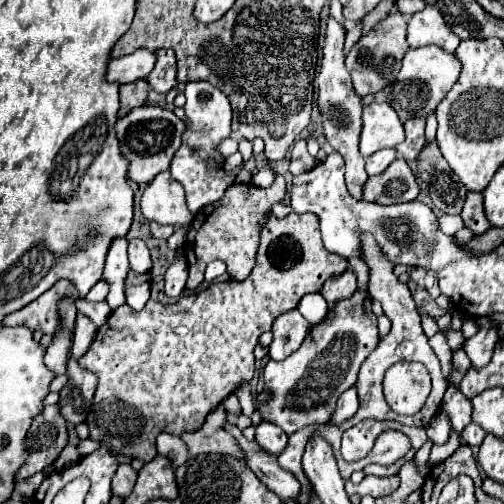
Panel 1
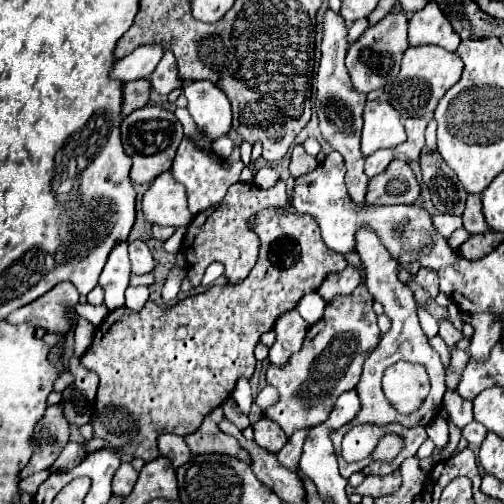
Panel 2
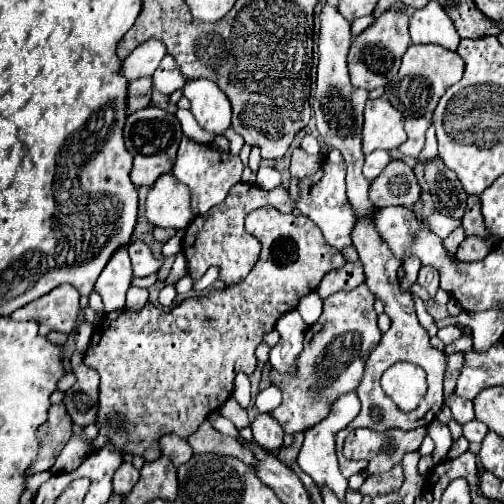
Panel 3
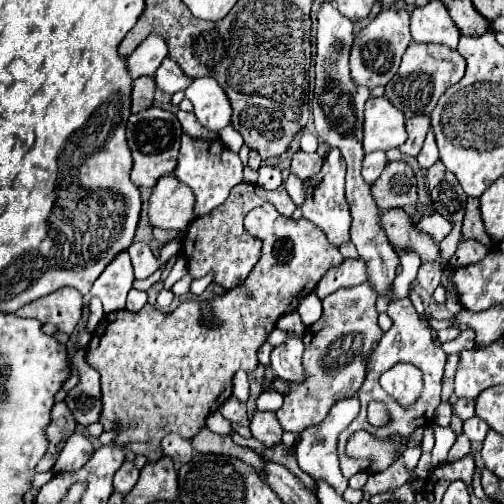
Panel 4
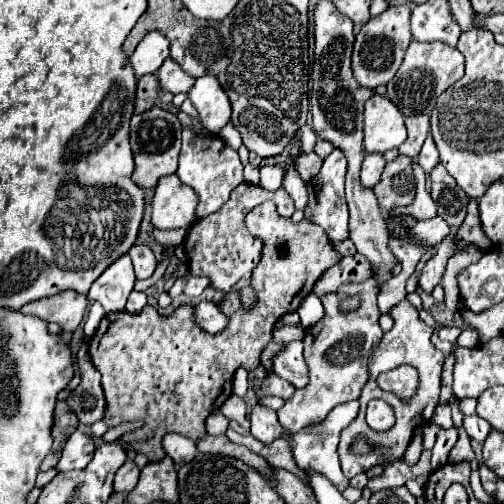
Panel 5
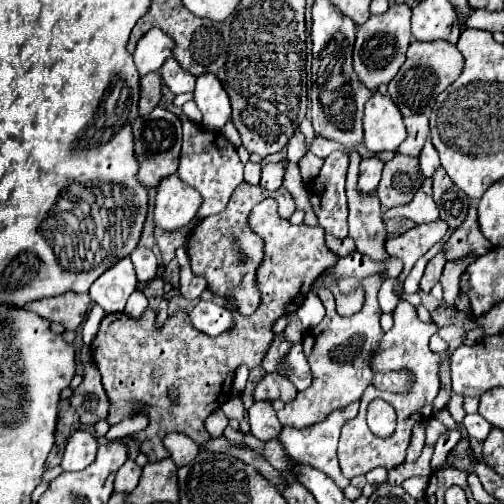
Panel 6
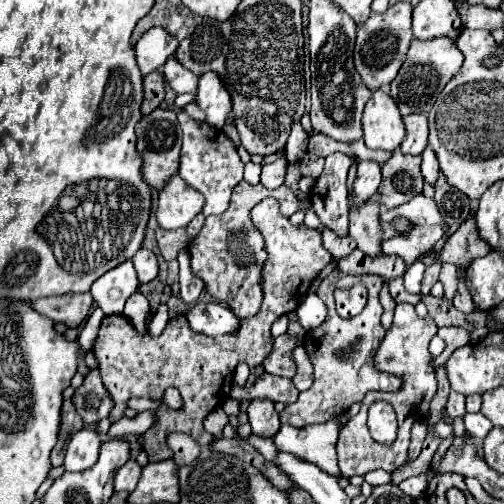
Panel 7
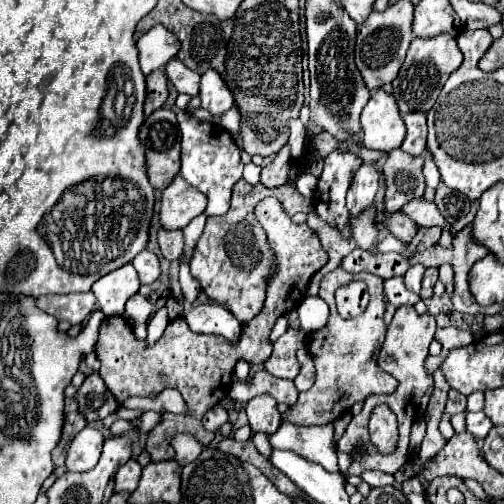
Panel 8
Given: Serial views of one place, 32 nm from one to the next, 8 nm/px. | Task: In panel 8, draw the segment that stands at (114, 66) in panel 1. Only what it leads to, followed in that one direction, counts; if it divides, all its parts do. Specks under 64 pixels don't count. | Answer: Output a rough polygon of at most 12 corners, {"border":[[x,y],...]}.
{"border":[[158,24],[138,38],[142,72],[166,66],[180,42]]}

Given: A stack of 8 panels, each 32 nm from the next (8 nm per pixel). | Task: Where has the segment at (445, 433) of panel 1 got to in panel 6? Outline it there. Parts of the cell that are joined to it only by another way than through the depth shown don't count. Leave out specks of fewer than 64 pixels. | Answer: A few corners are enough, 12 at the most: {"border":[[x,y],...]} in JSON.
{"border":[[454,428],[438,439],[431,459],[432,470],[440,470],[461,432]]}

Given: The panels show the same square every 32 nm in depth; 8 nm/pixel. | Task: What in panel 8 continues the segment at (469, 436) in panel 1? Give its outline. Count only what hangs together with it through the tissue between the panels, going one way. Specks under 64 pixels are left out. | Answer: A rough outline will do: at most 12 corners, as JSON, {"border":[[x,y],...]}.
{"border":[[468,412],[466,430],[484,438],[492,428],[484,412]]}

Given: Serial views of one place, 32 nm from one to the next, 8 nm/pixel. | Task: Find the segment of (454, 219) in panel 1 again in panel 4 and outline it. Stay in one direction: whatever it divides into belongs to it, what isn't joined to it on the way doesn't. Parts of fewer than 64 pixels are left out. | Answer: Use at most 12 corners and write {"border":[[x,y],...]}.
{"border":[[438,212],[416,224],[418,232],[440,242],[452,224]]}

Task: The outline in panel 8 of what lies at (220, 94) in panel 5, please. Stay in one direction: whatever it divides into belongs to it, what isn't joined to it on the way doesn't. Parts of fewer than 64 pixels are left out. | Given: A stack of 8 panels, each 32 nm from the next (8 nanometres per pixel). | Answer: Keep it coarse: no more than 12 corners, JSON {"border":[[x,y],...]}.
{"border":[[214,70],[202,74],[202,108],[220,118],[234,96]]}

